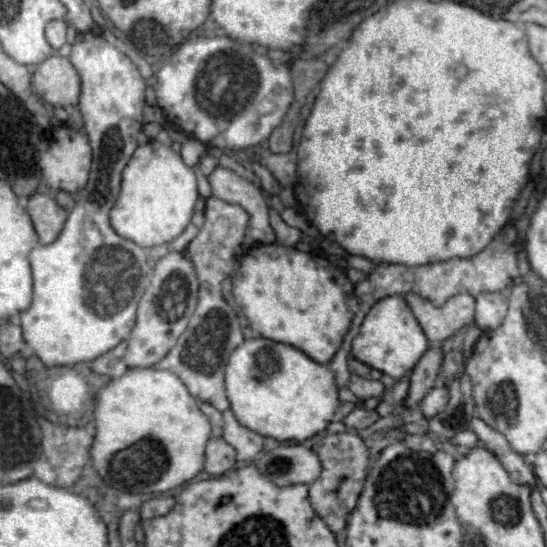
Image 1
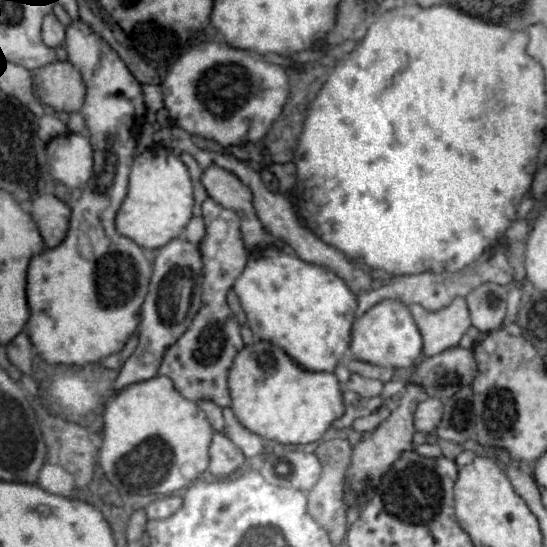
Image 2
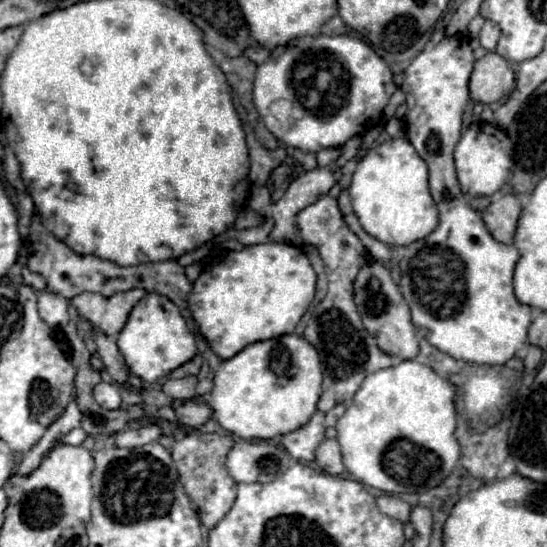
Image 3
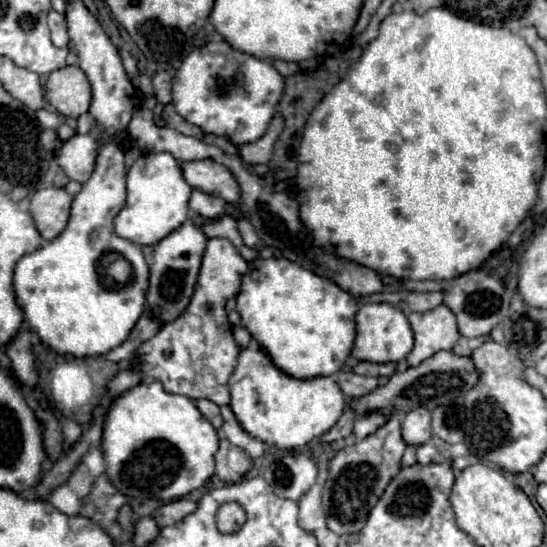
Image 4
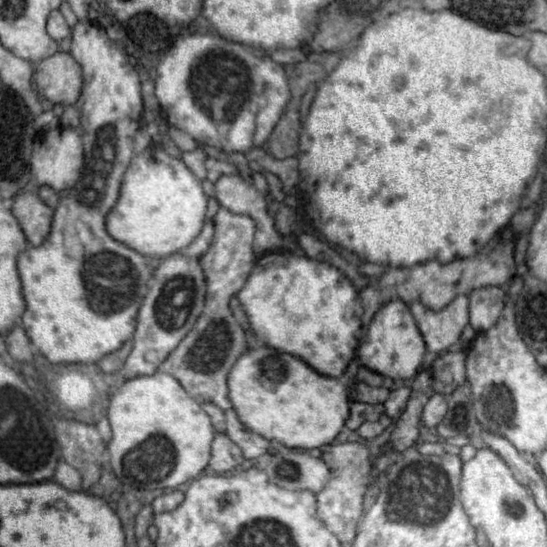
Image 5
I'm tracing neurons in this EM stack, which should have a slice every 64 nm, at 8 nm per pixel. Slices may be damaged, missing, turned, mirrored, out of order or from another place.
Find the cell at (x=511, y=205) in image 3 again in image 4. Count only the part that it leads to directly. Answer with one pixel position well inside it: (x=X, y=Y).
(x=50, y=208)

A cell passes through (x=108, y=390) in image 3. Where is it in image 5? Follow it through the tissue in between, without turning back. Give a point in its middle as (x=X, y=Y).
(x=435, y=411)

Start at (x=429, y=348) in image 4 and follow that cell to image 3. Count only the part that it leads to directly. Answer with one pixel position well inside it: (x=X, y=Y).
(x=108, y=316)

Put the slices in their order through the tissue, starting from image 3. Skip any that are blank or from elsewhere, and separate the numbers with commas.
3, 1, 5, 2, 4

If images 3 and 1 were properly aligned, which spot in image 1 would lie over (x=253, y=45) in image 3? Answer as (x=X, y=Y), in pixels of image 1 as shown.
(x=293, y=45)

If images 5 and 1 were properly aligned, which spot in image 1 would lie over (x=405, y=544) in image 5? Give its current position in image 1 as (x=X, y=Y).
(x=397, y=541)

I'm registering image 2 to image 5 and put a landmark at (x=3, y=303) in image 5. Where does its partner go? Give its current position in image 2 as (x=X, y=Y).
(x=9, y=305)

